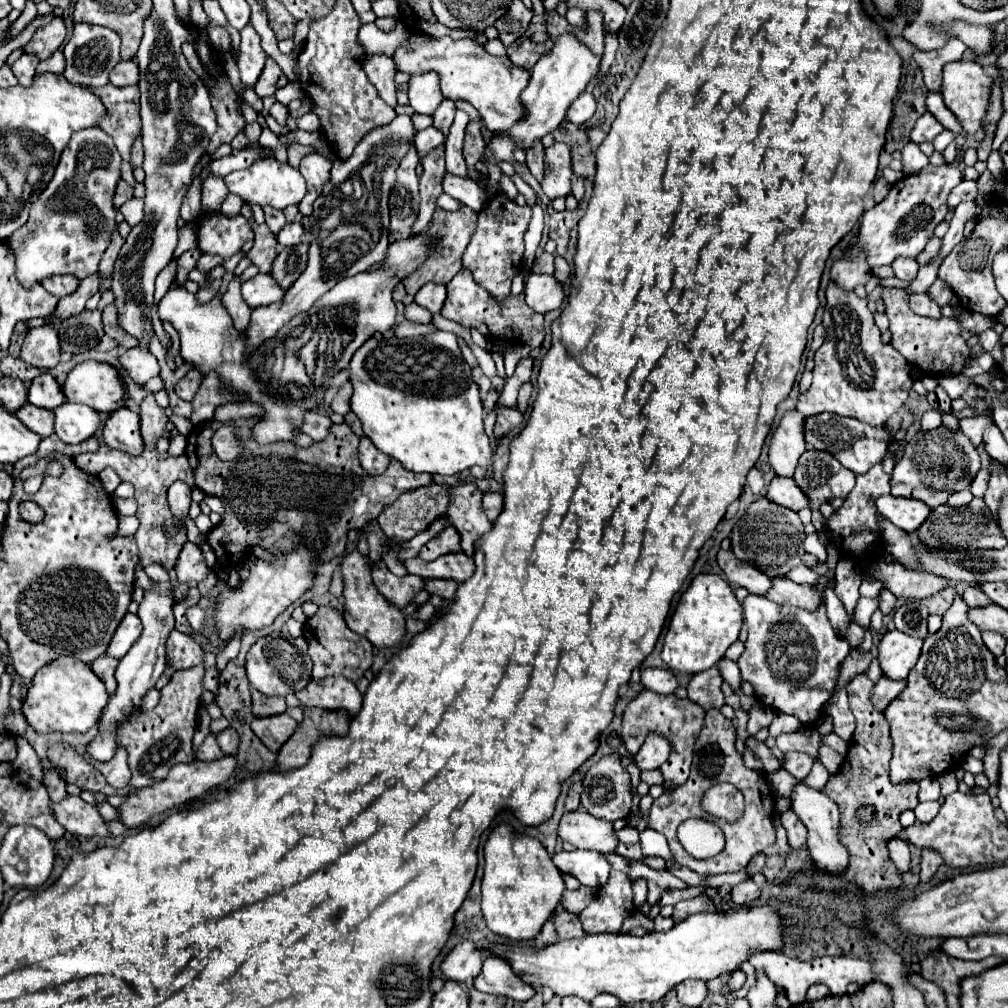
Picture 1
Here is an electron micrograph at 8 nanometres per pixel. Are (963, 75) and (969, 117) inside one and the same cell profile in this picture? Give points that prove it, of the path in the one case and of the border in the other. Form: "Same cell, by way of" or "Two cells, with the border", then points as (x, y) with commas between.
Same cell, by way of (965, 96)

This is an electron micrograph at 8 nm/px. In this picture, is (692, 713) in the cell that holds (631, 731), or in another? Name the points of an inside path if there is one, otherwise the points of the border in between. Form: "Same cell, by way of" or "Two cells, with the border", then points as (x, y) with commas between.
Same cell, by way of (657, 718)

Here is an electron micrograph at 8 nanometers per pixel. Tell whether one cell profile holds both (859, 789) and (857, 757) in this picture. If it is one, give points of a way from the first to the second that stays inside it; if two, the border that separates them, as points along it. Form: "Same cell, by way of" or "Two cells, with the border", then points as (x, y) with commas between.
Same cell, by way of (855, 774)

